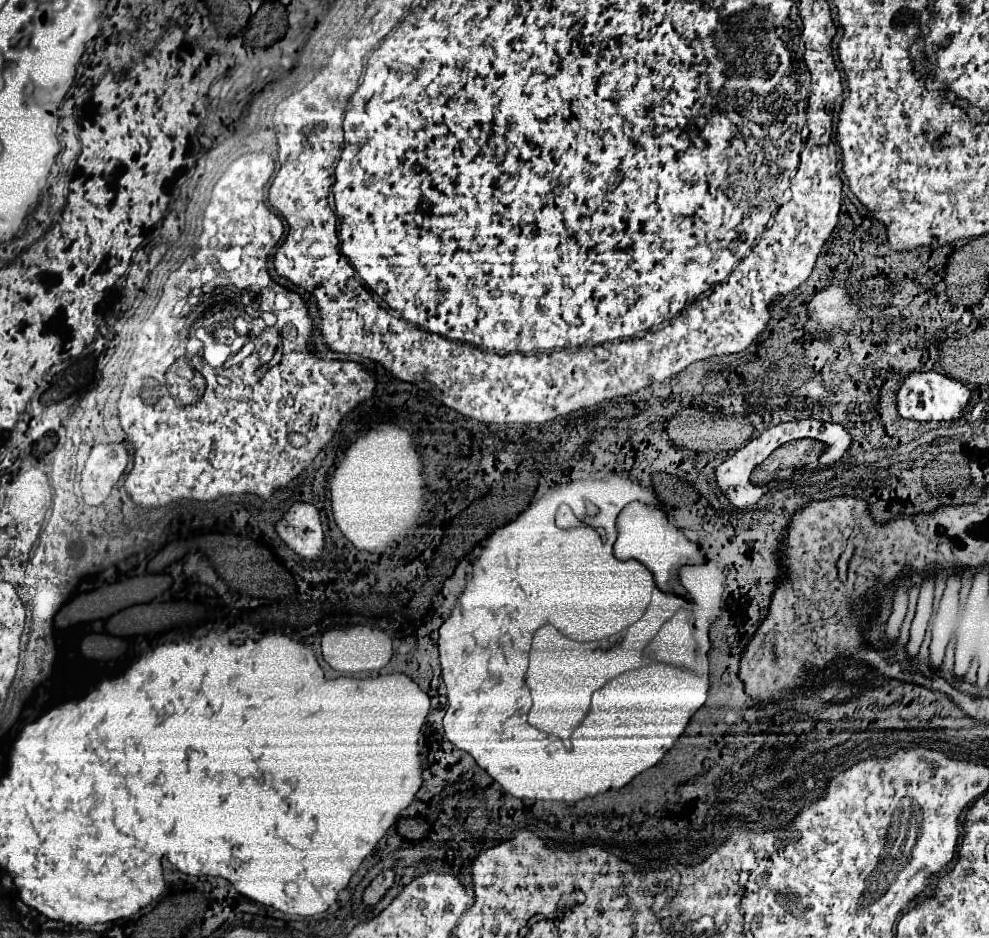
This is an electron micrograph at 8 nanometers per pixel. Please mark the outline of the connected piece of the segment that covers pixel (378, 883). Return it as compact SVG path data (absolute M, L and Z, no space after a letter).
M384 870L382 874L378 874L370 884L368 888L364 890L364 902L366 904L376 904L384 894L386 890L394 884L394 872L392 870Z

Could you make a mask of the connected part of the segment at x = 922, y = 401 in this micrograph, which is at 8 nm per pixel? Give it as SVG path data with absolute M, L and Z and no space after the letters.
M914 372L908 374L908 378L900 384L898 388L898 412L902 418L908 420L916 420L916 422L956 422L964 416L968 404L972 400L972 390L962 384L956 382L944 374L938 372Z

